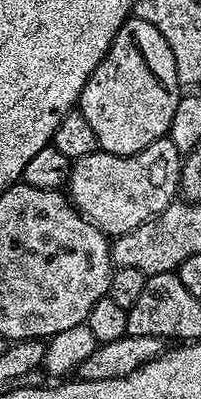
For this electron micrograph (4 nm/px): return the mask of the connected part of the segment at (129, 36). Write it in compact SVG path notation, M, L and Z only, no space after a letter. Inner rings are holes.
M128 17L121 29L117 29L117 37L113 37L109 53L105 53L103 60L85 81L77 110L83 114L85 121L89 121L93 133L97 133L100 151L107 151L111 155L132 155L141 153L141 149L153 145L153 141L164 138L170 132L173 113L177 113L180 98L181 84L177 77L177 65L165 37L161 37L161 33L157 33L149 21Z

